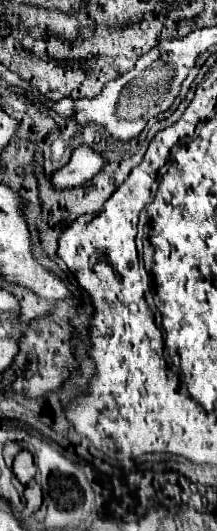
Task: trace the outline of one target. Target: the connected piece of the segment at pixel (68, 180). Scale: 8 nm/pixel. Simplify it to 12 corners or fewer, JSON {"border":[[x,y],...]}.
{"border":[[90,146],[72,152],[50,174],[50,186],[78,188],[92,180],[104,160]]}

